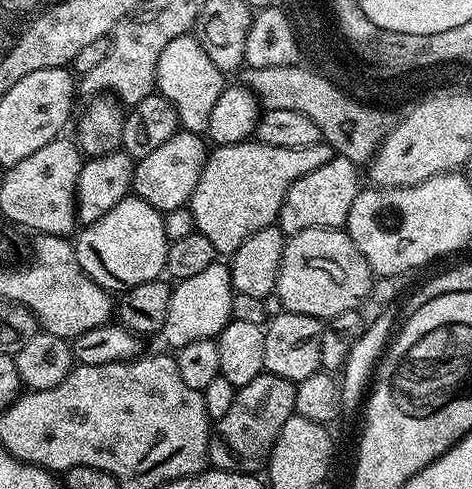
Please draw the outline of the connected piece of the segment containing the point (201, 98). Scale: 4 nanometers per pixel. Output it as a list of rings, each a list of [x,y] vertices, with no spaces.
[[[196,35],[171,38],[171,42],[167,42],[163,52],[159,54],[156,91],[163,99],[173,104],[173,109],[177,112],[178,125],[186,132],[208,133],[211,106],[215,106],[219,94],[226,86],[226,77],[217,69],[215,62],[207,58],[207,52],[198,43]]]

